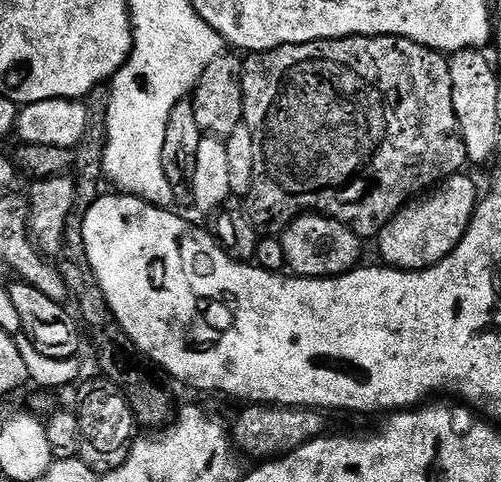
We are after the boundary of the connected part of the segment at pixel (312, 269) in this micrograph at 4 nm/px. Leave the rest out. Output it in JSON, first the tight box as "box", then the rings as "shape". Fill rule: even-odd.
{"box":[279,213,362,277],"shape":[[[305,213],[303,217],[294,218],[283,233],[279,234],[279,238],[285,266],[297,277],[341,277],[361,264],[362,239],[352,226],[337,221],[335,217]]]}

